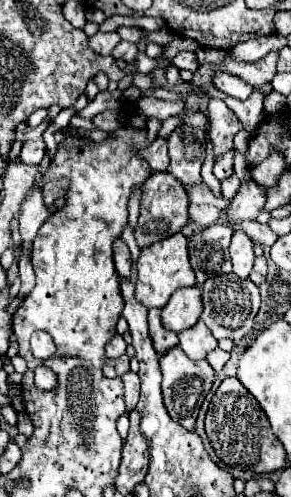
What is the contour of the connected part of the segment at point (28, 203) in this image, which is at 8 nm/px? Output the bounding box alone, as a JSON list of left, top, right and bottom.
[20,186,52,240]

